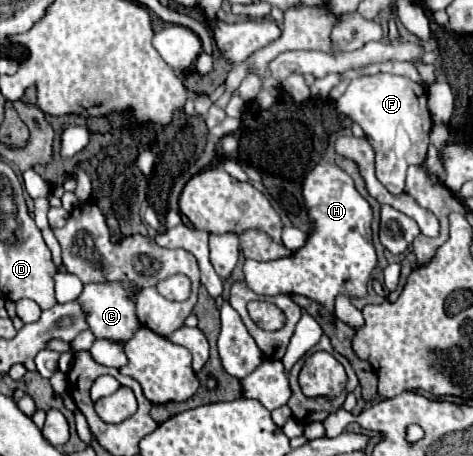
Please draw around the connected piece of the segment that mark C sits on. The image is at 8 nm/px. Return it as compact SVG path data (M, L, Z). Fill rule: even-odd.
M86 284L82 294L78 296L78 302L84 304L86 310L90 310L88 326L94 332L96 338L108 338L108 340L130 340L132 334L140 328L140 322L134 314L134 304L128 300L128 290L134 290L130 284Z

